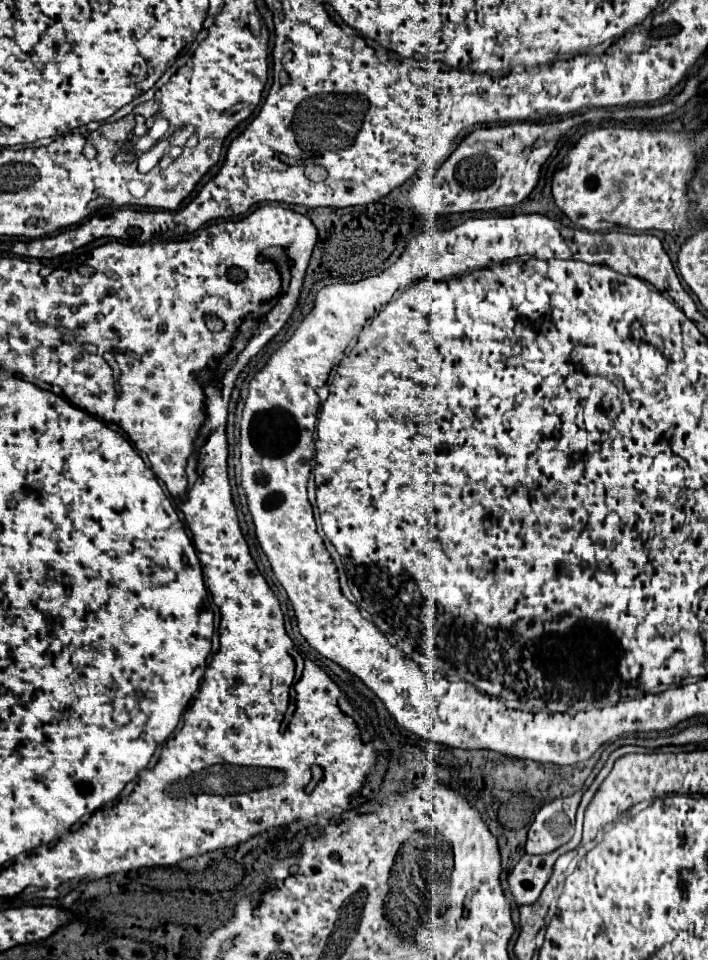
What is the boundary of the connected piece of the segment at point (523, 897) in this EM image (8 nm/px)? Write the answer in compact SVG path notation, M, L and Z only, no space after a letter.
M625 745L619 747L618 750L614 750L612 754L610 754L610 758L608 758L608 762L606 762L606 766L600 770L600 774L598 774L598 778L594 780L594 784L590 786L590 790L584 794L584 798L582 798L582 804L580 804L580 808L578 808L578 820L576 820L576 834L574 834L574 838L568 842L568 844L564 844L560 850L556 850L556 852L552 852L552 854L544 854L544 856L530 856L530 854L524 854L522 858L520 858L520 862L514 866L514 870L510 872L510 876L508 876L508 884L510 884L510 892L512 892L512 896L514 896L514 900L518 902L518 904L534 904L538 898L540 898L540 894L542 894L542 890L544 890L544 886L546 886L546 882L550 880L550 874L552 874L552 868L554 868L554 862L558 860L558 856L562 856L562 854L566 854L566 852L570 852L570 850L574 850L578 844L580 844L580 840L582 840L582 818L584 818L584 810L586 810L586 806L590 804L590 798L596 794L596 790L598 790L598 786L600 786L600 782L608 776L608 772L612 770L612 764L620 758L620 756L624 756L624 754L628 753L644 753L648 752L648 749L634 746L634 745Z

